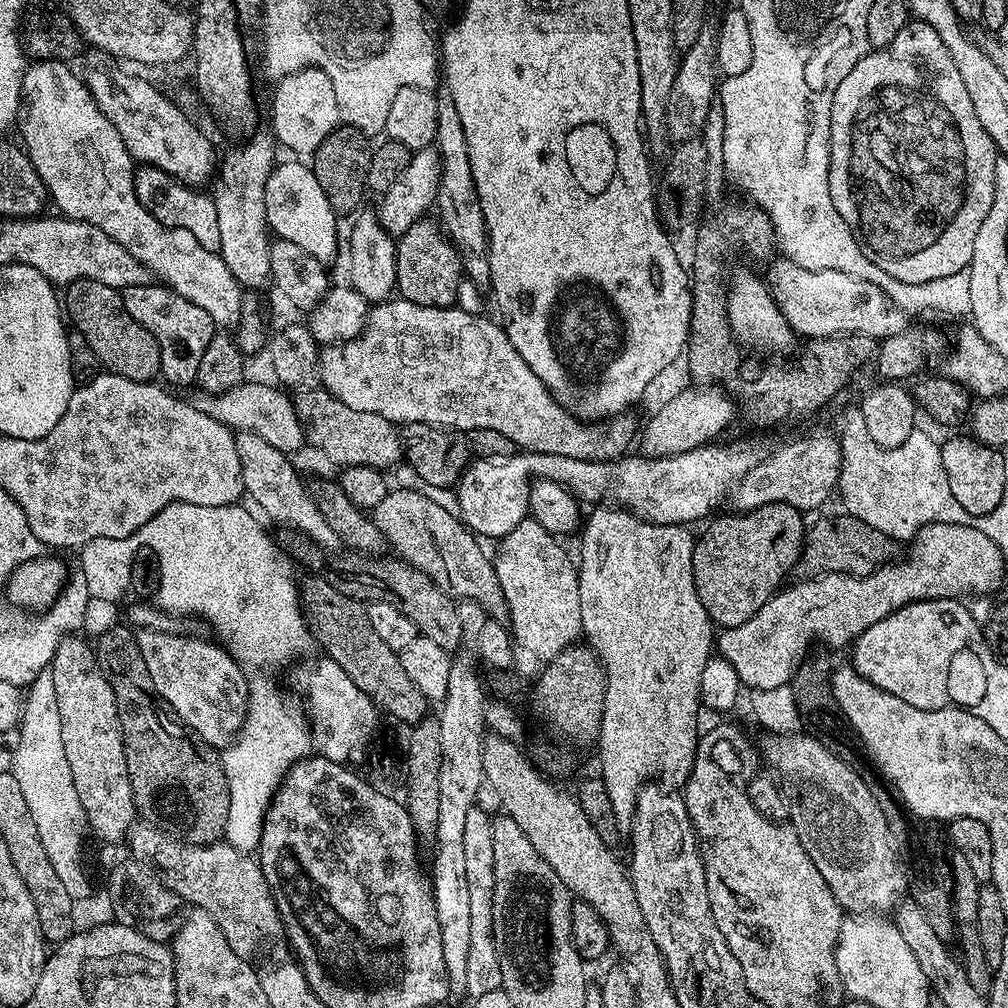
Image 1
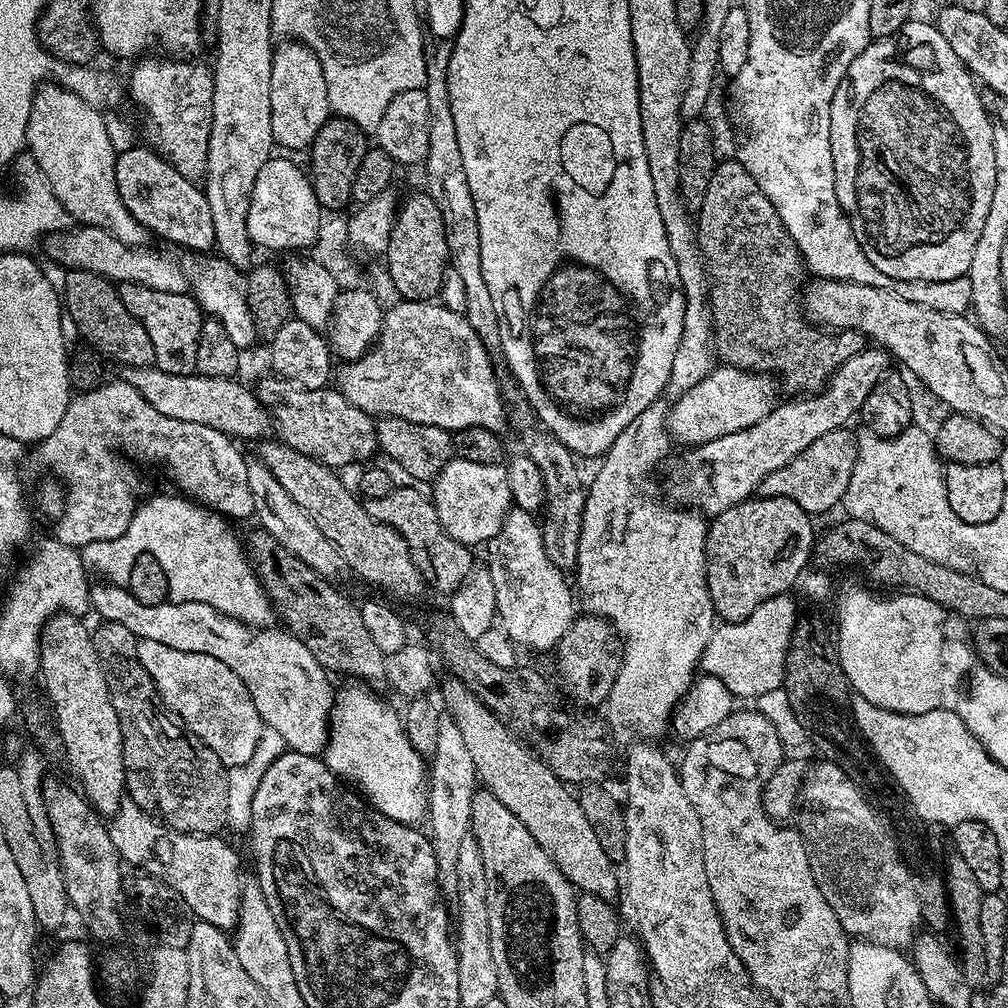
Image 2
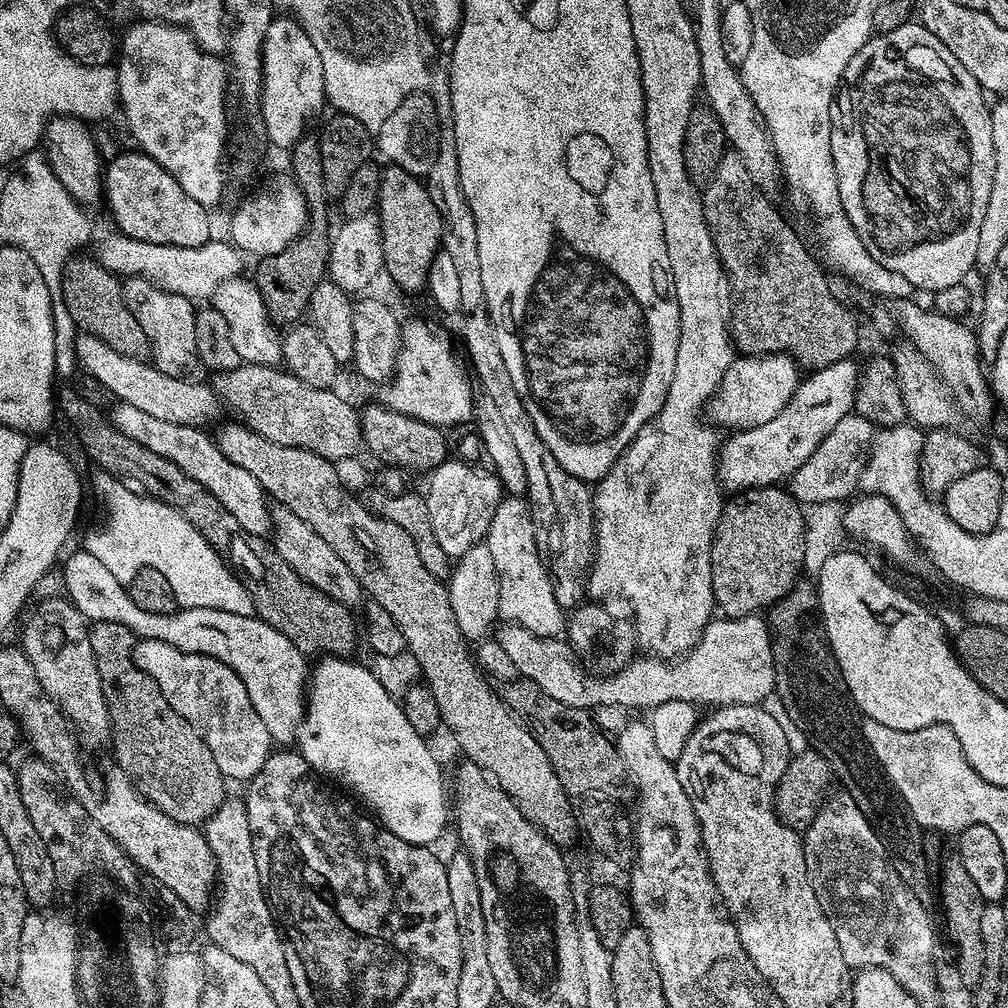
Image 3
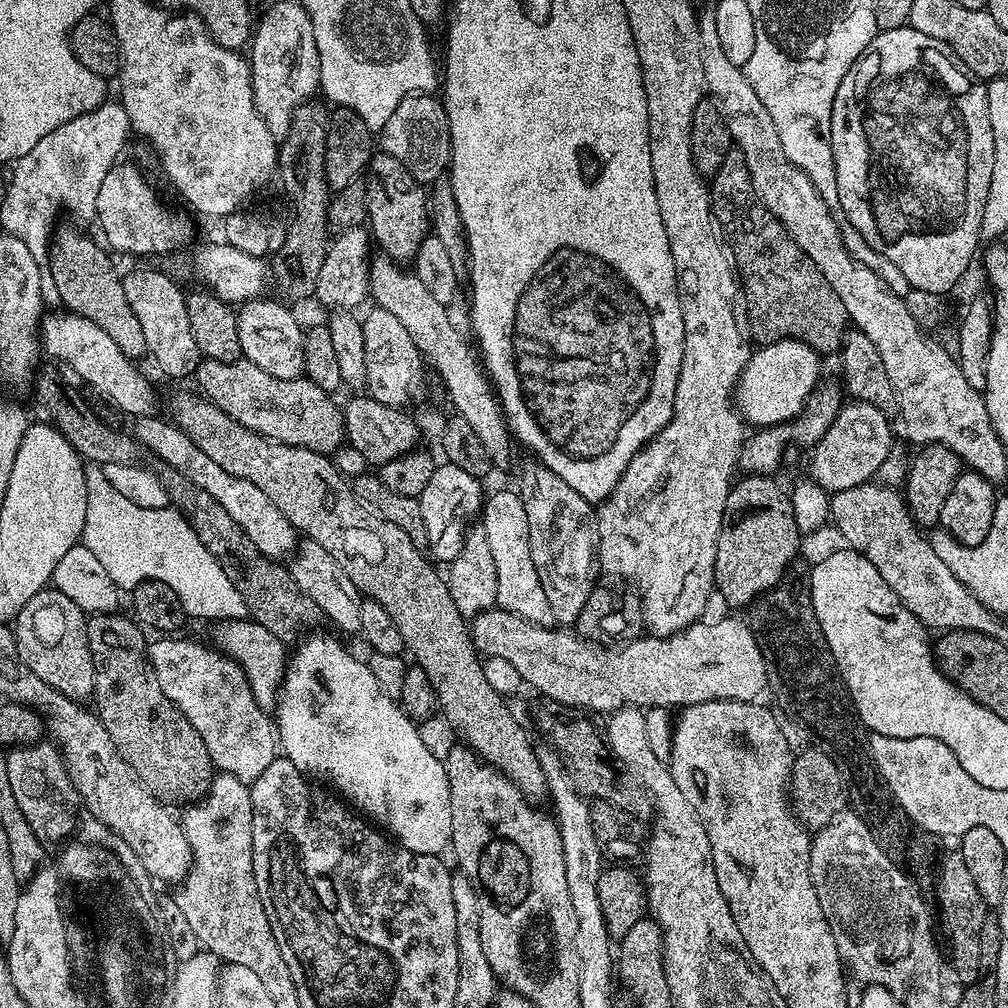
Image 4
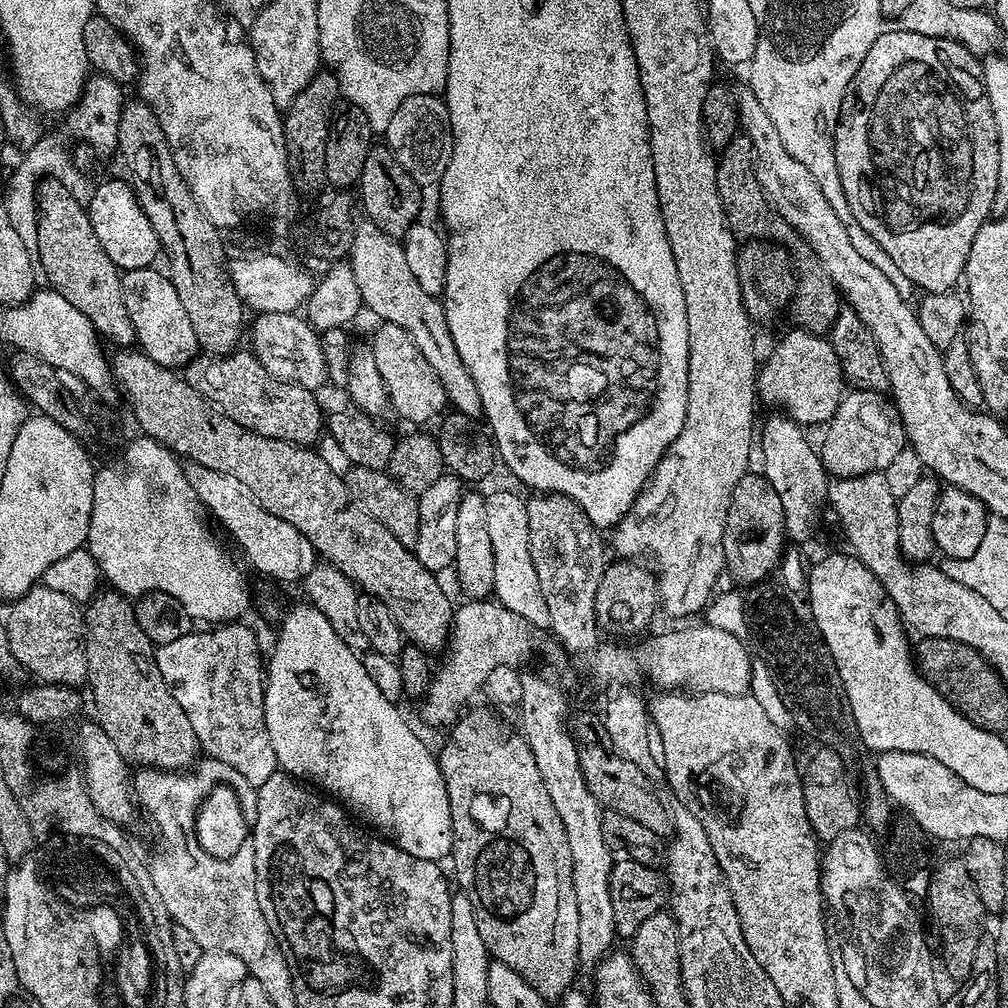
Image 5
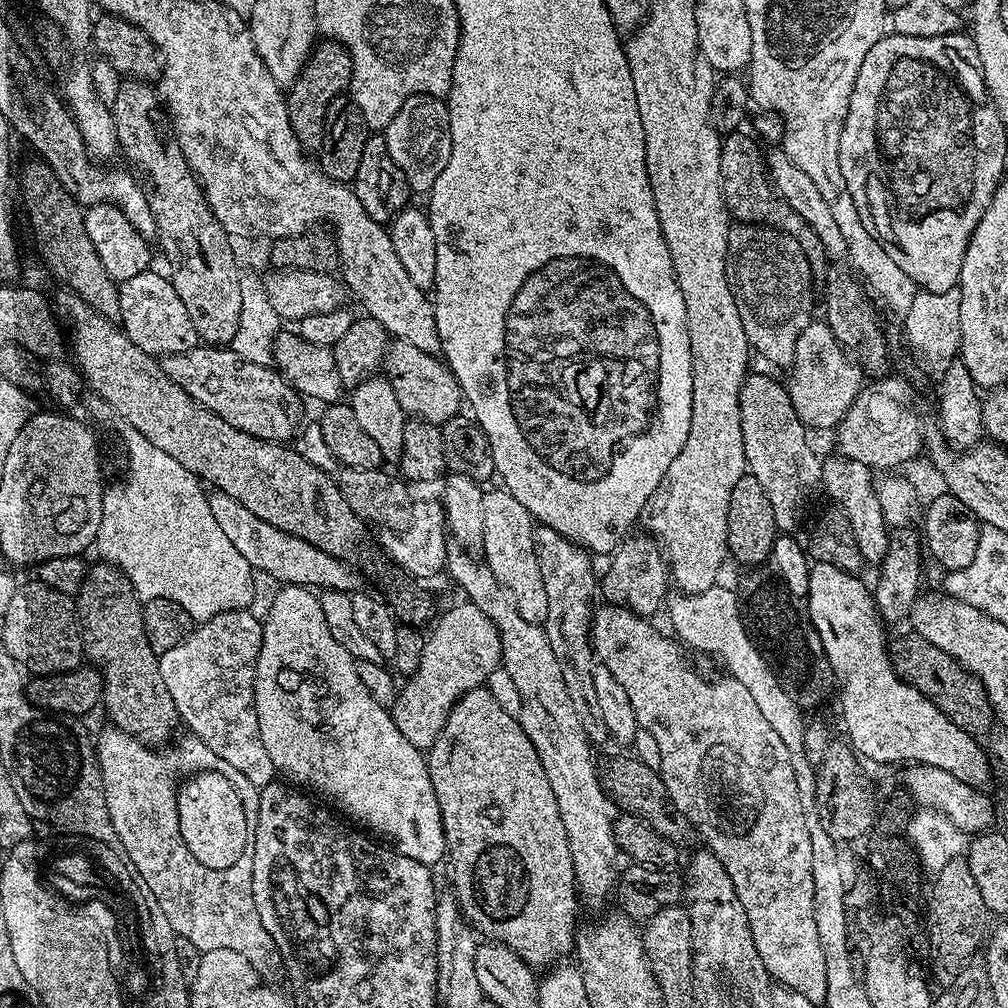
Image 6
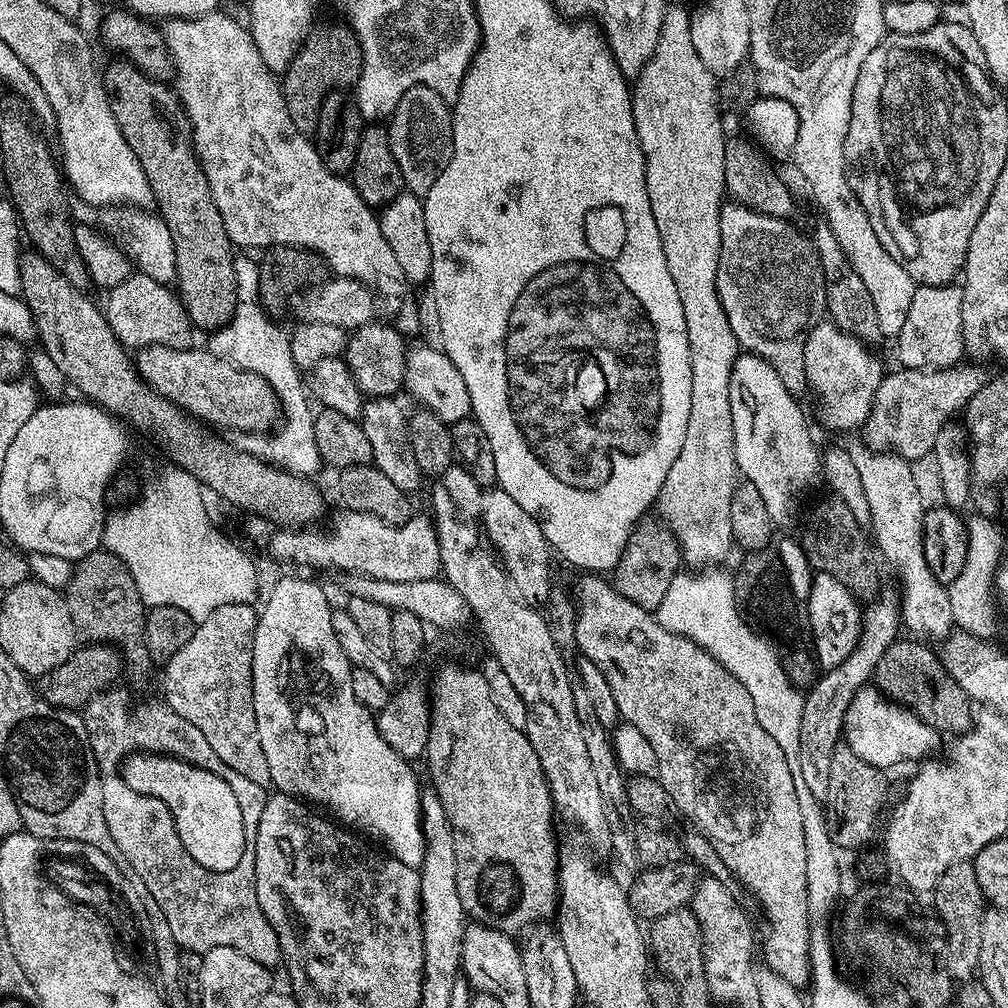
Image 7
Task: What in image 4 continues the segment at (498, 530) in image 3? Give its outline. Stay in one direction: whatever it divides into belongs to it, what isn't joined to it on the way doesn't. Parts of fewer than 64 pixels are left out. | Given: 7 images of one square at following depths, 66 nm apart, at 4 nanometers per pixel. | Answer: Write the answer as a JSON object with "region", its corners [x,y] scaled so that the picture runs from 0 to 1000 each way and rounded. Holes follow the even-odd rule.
{"region":[[[515,487],[492,488],[489,492],[487,489],[478,501],[478,521],[490,550],[494,571],[493,600],[540,623],[549,622],[552,614],[546,605],[546,596],[542,594],[542,585],[538,585],[538,577],[534,577],[530,554],[526,554],[526,522],[522,522],[522,502],[518,502]]]}

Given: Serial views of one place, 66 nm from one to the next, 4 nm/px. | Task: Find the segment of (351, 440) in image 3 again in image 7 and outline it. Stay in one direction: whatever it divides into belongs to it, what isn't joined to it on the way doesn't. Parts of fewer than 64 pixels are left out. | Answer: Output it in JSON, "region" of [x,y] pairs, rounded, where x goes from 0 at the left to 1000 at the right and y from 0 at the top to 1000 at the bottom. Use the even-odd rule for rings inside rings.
{"region":[[[154,341],[138,346],[133,360],[140,375],[154,389],[171,397],[188,413],[203,422],[231,425],[235,431],[265,430],[273,426],[280,413],[279,404],[273,387],[265,381],[264,375],[236,365],[228,358],[198,345],[170,345]]]}

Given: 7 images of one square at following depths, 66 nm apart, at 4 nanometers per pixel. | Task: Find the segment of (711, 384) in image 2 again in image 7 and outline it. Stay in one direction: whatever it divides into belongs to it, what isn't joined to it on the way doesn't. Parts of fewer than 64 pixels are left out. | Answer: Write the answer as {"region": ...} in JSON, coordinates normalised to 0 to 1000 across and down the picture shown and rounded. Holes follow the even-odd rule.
{"region":[[[818,315],[813,321],[807,323],[802,332],[802,338],[798,340],[798,362],[800,363],[800,375],[805,392],[810,392],[813,400],[813,413],[821,425],[849,425],[856,422],[857,417],[863,411],[867,391],[879,372],[879,364],[868,353],[862,342],[856,341],[851,335],[847,335],[842,329],[837,329],[824,317]]]}

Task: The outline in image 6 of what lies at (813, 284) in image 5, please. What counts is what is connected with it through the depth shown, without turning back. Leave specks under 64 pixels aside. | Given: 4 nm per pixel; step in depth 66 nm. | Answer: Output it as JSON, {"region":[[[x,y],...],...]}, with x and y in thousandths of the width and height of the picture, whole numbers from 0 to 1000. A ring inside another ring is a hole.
{"region":[[[738,129],[723,131],[714,140],[714,172],[716,173],[716,192],[718,202],[722,205],[725,217],[735,222],[759,222],[762,226],[781,228],[789,234],[790,239],[798,246],[807,268],[813,268],[822,261],[823,255],[807,227],[795,213],[791,212],[780,200],[762,177],[760,155],[752,144],[751,136],[741,135]]]}

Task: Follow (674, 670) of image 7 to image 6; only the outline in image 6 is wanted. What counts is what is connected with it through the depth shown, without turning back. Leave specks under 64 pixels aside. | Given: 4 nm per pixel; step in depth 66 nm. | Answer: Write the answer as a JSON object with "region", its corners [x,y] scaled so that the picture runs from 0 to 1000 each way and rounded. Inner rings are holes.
{"region":[[[599,597],[596,600],[596,603],[594,600],[587,608],[587,646],[590,654],[599,659],[601,665],[605,665],[607,672],[617,681],[617,685],[621,685],[621,692],[625,692],[632,719],[644,725],[649,736],[653,736],[653,749],[657,752],[653,765],[669,800],[673,800],[673,804],[683,810],[693,832],[695,829],[702,833],[701,844],[707,845],[712,855],[716,855],[720,867],[724,867],[732,895],[736,895],[736,903],[740,903],[740,915],[744,915],[748,942],[752,942],[756,958],[771,977],[787,980],[792,986],[800,986],[800,990],[804,990],[812,998],[816,997],[819,990],[819,948],[815,946],[815,937],[812,935],[812,919],[808,916],[808,862],[804,856],[804,823],[800,819],[796,792],[792,792],[792,772],[788,772],[788,760],[784,760],[784,744],[780,744],[780,736],[776,736],[776,732],[772,732],[772,728],[764,721],[764,716],[756,712],[756,704],[752,704],[744,685],[740,685],[736,677],[721,669],[715,670],[715,675],[701,675],[700,672],[693,671],[687,664],[686,657],[679,652],[680,644],[666,630],[663,632],[651,627],[646,614],[634,611],[623,603],[614,603],[612,599]]]}

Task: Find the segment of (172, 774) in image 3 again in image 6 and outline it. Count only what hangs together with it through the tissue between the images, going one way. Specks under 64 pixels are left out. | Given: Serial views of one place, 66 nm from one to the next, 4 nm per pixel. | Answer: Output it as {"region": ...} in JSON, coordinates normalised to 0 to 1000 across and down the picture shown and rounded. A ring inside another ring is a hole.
{"region":[[[95,558],[92,563],[90,561],[84,566],[73,598],[83,632],[83,650],[88,656],[97,657],[103,674],[101,702],[107,705],[111,713],[108,715],[135,731],[140,738],[166,739],[172,733],[175,718],[177,722],[175,701],[173,692],[169,692],[169,685],[165,685],[165,677],[161,677],[158,650],[145,633],[141,596],[133,581],[112,560]]]}

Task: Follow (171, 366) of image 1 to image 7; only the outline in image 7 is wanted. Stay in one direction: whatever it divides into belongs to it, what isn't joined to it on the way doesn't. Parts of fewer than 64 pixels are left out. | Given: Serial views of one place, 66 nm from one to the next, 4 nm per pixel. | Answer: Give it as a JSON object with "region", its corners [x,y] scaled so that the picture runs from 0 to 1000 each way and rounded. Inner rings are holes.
{"region":[[[129,272],[117,284],[110,286],[106,294],[107,303],[104,301],[101,309],[109,327],[113,327],[124,345],[138,347],[154,341],[170,345],[191,344],[192,322],[183,301],[168,283],[142,272]]]}

